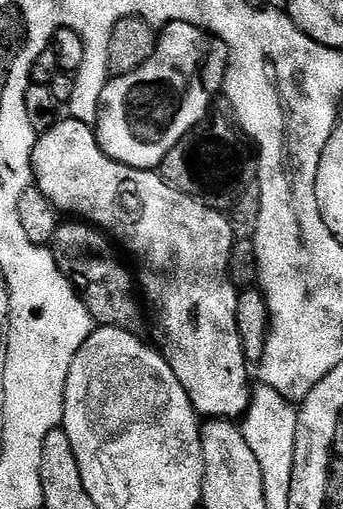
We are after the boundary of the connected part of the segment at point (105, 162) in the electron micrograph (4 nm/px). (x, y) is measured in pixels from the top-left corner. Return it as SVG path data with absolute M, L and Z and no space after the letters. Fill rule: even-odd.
M61 119L56 122L54 127L50 127L50 131L46 131L37 136L36 145L32 149L32 175L35 188L40 189L42 195L46 195L46 199L50 199L50 203L57 211L64 215L71 215L76 219L83 219L85 222L99 227L105 234L115 238L121 246L124 244L136 256L136 261L140 264L140 273L138 269L139 284L142 286L143 292L144 289L148 292L148 297L152 300L153 307L156 308L156 325L160 328L161 346L159 345L159 348L168 360L170 371L174 371L174 375L178 375L178 383L182 383L182 387L188 392L190 403L196 408L197 414L204 419L243 418L244 414L248 412L249 403L252 402L254 381L248 378L250 362L246 359L246 355L242 351L242 335L238 333L238 319L236 318L238 315L238 290L228 274L230 251L232 250L234 234L227 216L221 210L212 209L209 205L203 205L197 197L191 197L189 193L184 193L181 189L172 188L160 176L159 172L151 169L135 169L129 165L123 165L122 163L113 161L111 157L106 156L102 151L99 141L96 140L95 128L73 119Z

